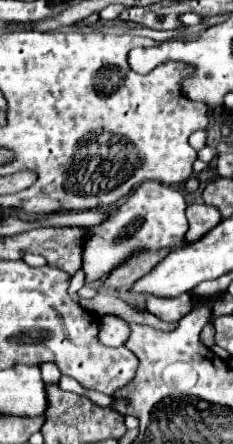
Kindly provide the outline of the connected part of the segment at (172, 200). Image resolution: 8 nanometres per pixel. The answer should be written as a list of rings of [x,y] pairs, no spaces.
[[[149,180],[143,182],[133,190],[129,200],[117,208],[117,212],[103,224],[93,226],[93,236],[85,242],[83,250],[83,272],[87,282],[95,282],[107,276],[113,268],[125,262],[135,250],[149,248],[159,250],[165,246],[181,248],[183,236],[187,232],[187,218],[185,218],[185,198],[179,190],[165,186],[161,182]]]

